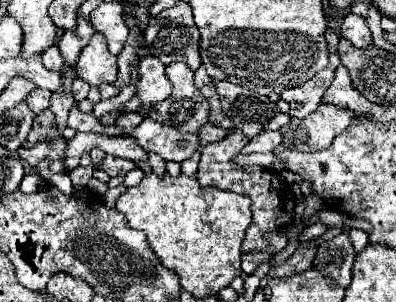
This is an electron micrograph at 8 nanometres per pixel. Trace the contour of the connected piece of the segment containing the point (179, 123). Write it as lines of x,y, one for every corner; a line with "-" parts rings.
174,63
166,67
166,75
174,89
168,99
154,105
148,113
150,119
178,127
182,131
198,131
208,123
208,101
194,85
194,71
186,63

